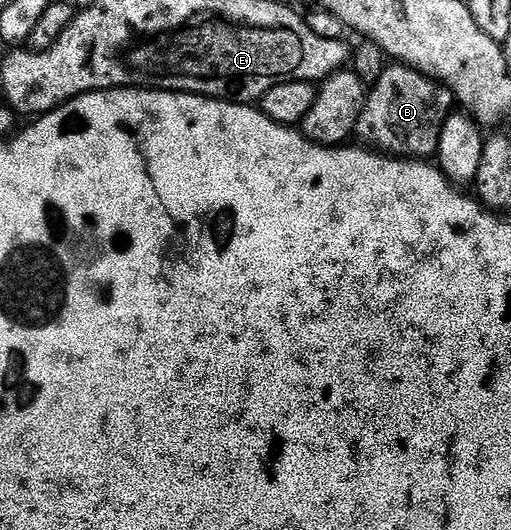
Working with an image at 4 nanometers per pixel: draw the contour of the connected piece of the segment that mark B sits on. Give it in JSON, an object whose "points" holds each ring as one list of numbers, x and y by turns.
{"points":[[398,62,386,65,381,77,368,91,365,109,356,123,354,139,371,140,371,148,377,150,377,142,385,140,419,140,435,136,440,132,455,99,452,91,442,84,436,84,426,75]]}

